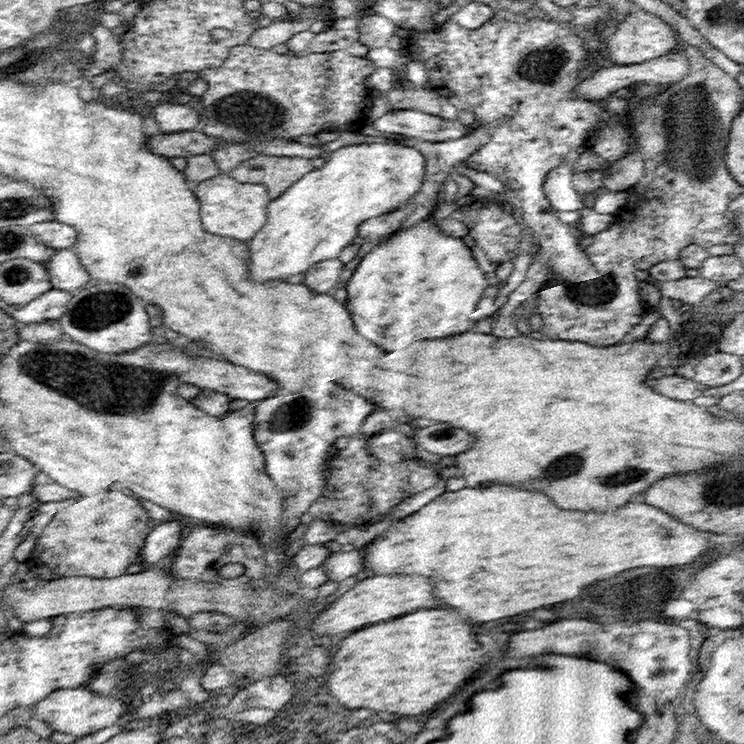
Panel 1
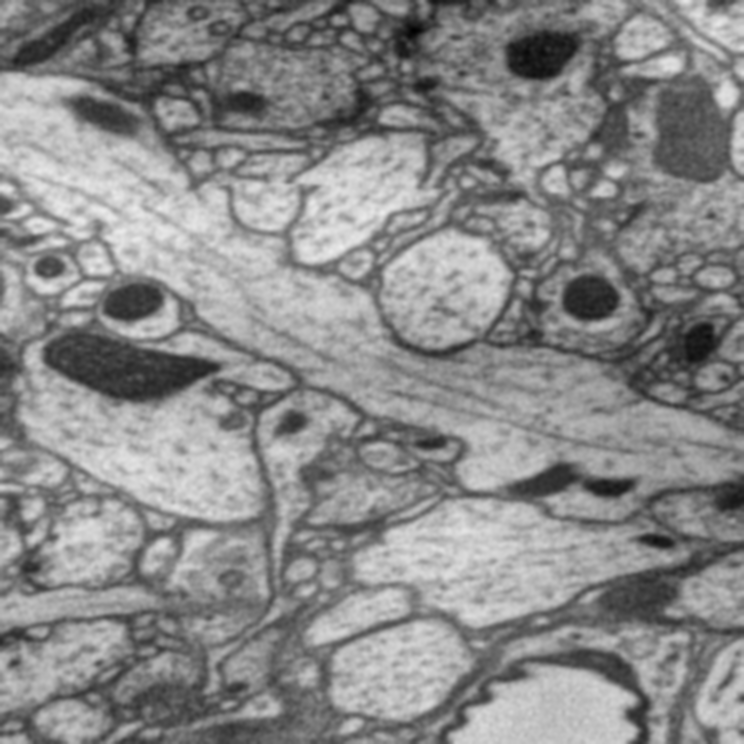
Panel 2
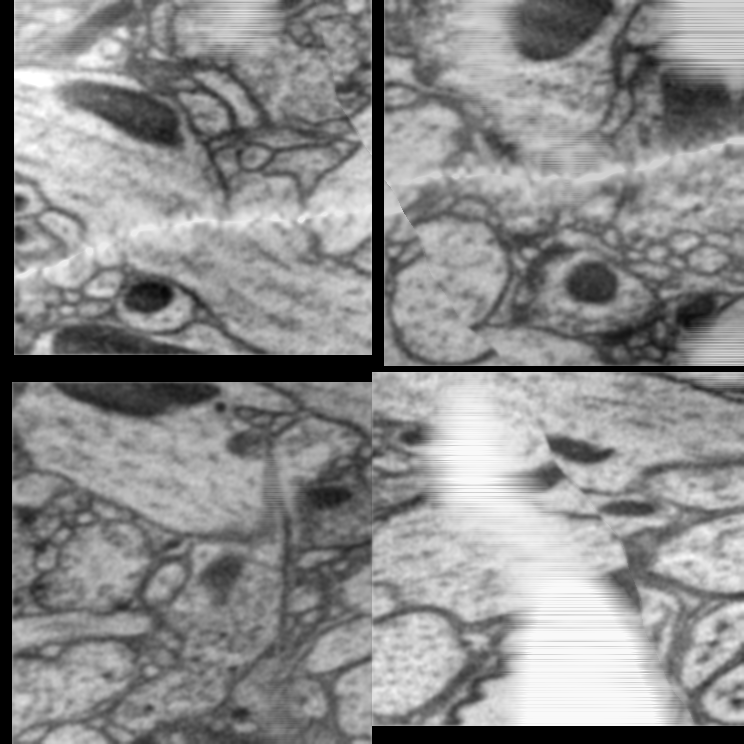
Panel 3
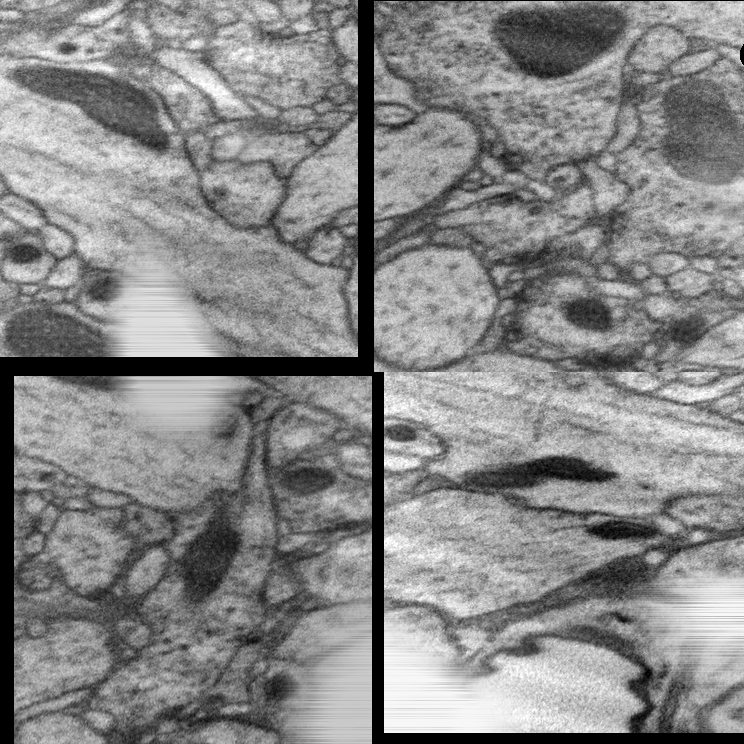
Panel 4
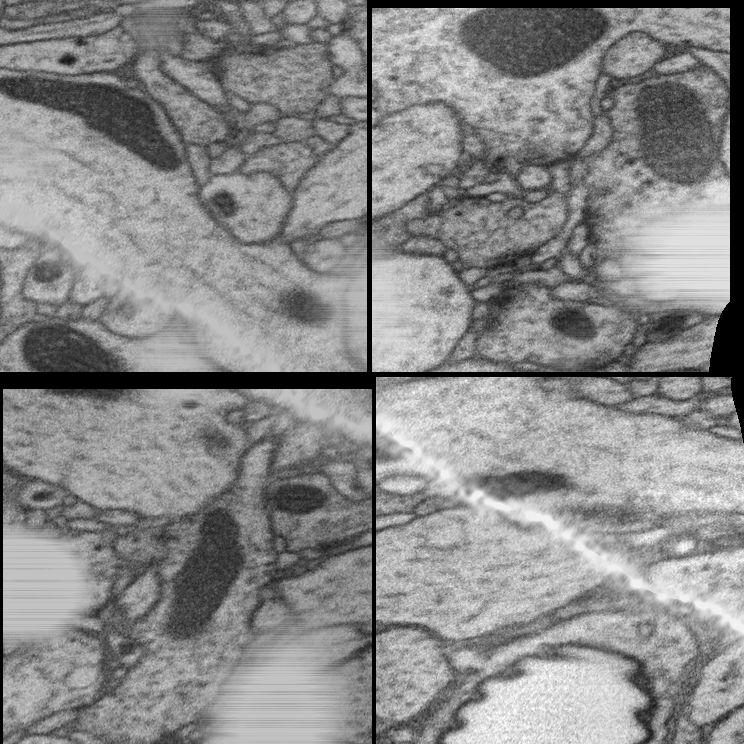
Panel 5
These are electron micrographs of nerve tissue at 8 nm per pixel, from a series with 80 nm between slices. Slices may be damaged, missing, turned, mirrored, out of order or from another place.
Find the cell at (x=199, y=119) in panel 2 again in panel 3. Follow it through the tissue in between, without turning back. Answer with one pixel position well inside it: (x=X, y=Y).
(x=211, y=117)

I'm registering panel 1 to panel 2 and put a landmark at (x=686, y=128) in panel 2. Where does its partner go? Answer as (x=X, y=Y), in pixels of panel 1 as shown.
(x=686, y=134)

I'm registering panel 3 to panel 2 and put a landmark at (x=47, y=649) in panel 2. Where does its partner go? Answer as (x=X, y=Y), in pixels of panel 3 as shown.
(x=58, y=671)

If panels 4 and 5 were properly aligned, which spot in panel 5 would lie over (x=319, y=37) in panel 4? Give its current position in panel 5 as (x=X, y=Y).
(x=320, y=47)

